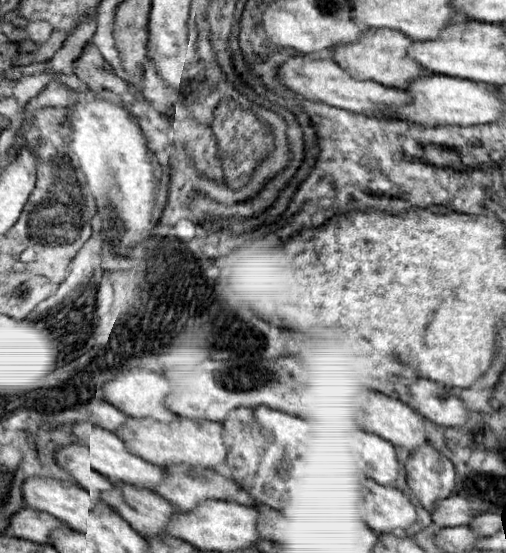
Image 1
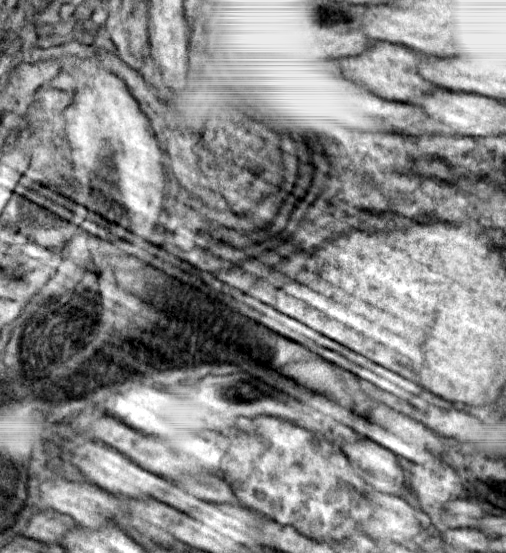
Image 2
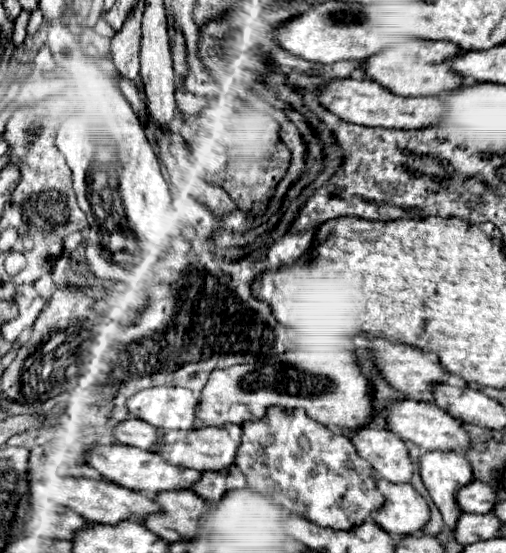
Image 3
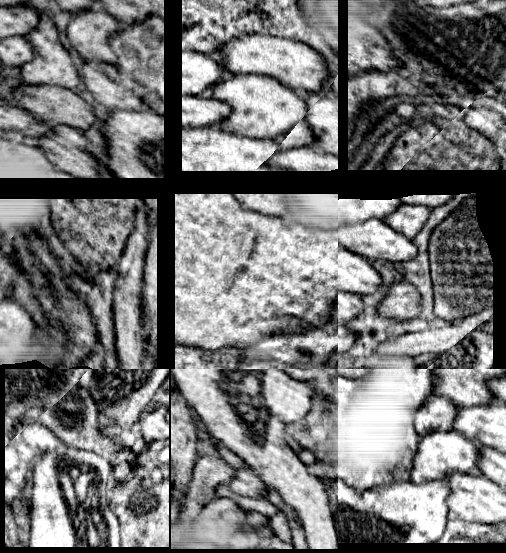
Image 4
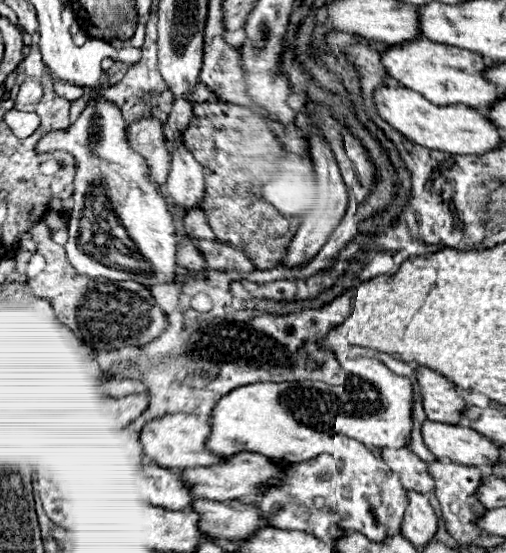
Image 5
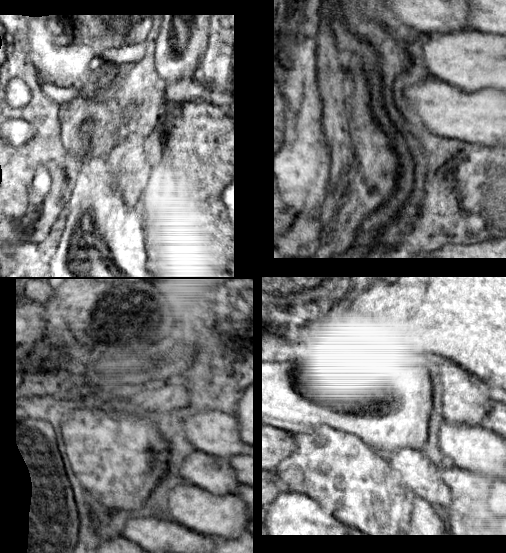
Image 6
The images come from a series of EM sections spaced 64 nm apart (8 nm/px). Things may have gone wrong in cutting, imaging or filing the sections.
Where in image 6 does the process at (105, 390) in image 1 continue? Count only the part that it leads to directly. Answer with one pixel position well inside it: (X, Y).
(217, 434)

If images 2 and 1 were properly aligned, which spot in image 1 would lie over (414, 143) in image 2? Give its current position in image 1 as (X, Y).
(420, 131)

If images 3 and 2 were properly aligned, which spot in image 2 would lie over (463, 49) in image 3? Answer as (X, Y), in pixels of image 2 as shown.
(447, 59)

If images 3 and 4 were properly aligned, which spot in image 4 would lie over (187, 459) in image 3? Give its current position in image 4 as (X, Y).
(472, 445)

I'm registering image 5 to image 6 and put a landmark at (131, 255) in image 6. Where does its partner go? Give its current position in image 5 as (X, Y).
(157, 246)

